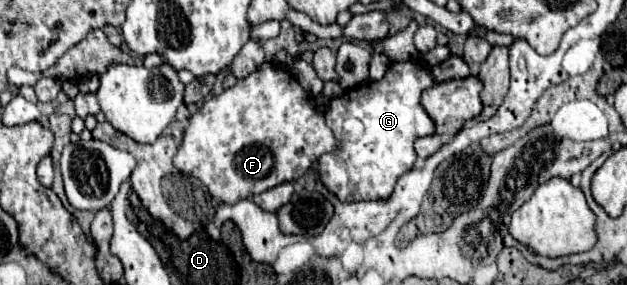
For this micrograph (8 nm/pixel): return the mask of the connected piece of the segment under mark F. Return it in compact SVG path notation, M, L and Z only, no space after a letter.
M266 61L260 69L240 79L234 87L206 99L202 107L196 109L184 131L174 165L182 173L200 179L208 187L212 199L222 203L238 203L276 185L296 181L312 167L312 163L320 159L320 155L332 153L336 149L338 141L332 129L324 123L324 115L316 109L314 97L300 87L292 73L280 71Z

